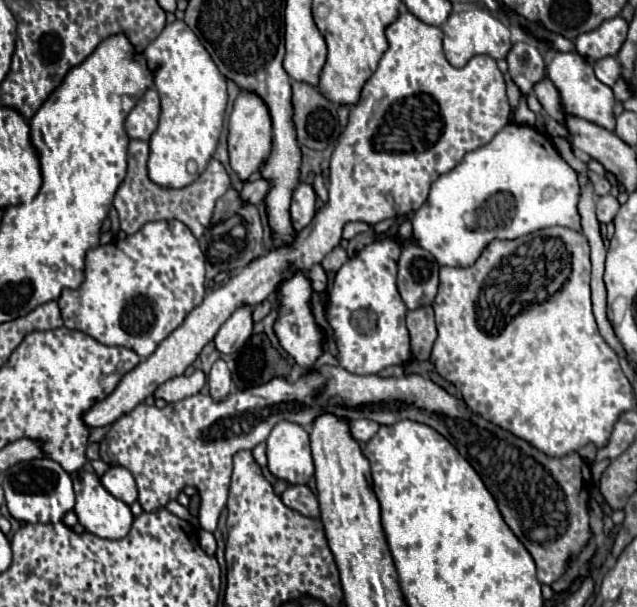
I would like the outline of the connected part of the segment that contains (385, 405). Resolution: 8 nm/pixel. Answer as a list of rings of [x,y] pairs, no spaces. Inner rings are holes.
[[[324,365],[302,375],[296,383],[276,377],[266,385],[236,391],[222,403],[216,403],[210,395],[196,393],[177,403],[168,403],[162,409],[138,405],[110,427],[104,439],[104,459],[112,465],[118,463],[126,467],[134,475],[138,501],[144,511],[164,509],[178,497],[182,487],[196,487],[202,497],[198,525],[200,529],[214,531],[220,511],[226,507],[234,453],[264,443],[280,421],[298,423],[308,431],[310,423],[322,413],[336,413],[350,421],[366,417],[380,425],[412,419],[444,435],[482,477],[504,521],[534,557],[540,583],[552,585],[566,571],[568,561],[578,555],[590,539],[590,467],[578,453],[550,457],[528,441],[486,421],[468,409],[462,399],[452,397],[420,375],[384,379],[378,375],[354,375],[342,367]]]

